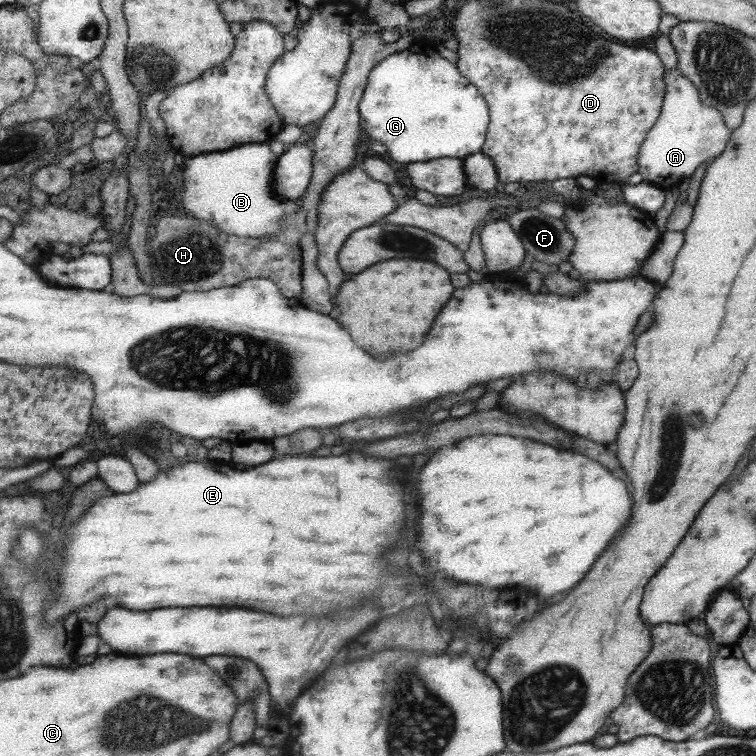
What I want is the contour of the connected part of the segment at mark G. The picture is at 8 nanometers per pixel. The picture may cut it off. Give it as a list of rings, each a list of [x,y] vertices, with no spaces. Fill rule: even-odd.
[[[413,42],[413,46],[409,46],[405,50],[401,50],[397,54],[387,56],[384,60],[381,60],[375,67],[372,68],[371,74],[368,76],[368,84],[364,89],[363,99],[360,102],[360,123],[361,128],[365,131],[369,138],[381,142],[386,148],[385,154],[391,161],[399,162],[399,164],[409,164],[426,162],[433,159],[464,159],[466,156],[473,153],[480,152],[483,146],[483,140],[488,130],[488,104],[483,100],[481,92],[468,81],[464,75],[457,71],[456,66],[438,56],[434,45],[424,44],[423,42]]]

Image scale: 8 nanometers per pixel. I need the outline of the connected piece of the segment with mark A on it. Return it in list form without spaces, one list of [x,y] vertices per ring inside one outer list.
[[[664,69],[664,101],[660,116],[641,144],[637,160],[637,172],[643,181],[662,189],[677,185],[683,178],[690,177],[705,160],[714,160],[723,152],[729,132],[716,108],[700,100],[697,88],[679,69]]]

